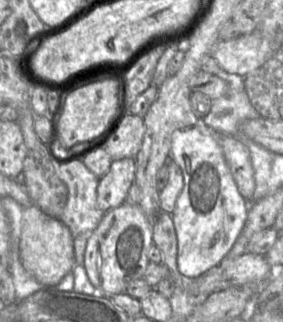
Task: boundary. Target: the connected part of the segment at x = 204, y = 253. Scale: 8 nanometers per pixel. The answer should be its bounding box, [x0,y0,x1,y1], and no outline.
[170,121,252,280]

